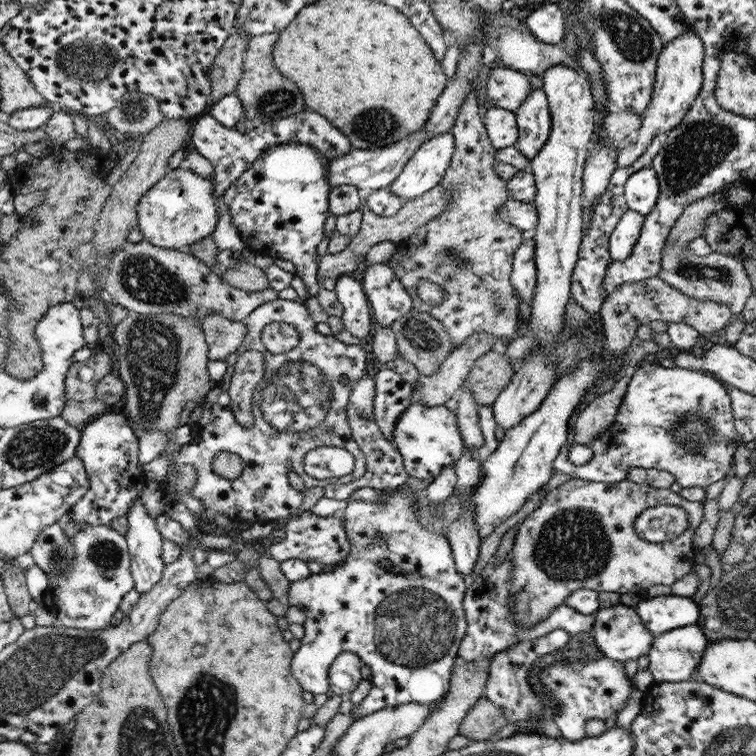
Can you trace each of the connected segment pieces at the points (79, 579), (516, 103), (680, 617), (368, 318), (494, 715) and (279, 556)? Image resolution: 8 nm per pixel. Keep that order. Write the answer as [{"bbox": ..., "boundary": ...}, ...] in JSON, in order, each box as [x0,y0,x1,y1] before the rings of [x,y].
[{"bbox":[41,517,135,631],"boundary":[[[67,517],[60,524],[75,548],[75,558],[65,570],[47,576],[49,588],[42,595],[41,604],[60,620],[63,627],[88,631],[108,629],[114,625],[112,618],[122,596],[132,590],[132,580],[135,580],[125,535],[112,530],[110,525],[94,526]]]},{"bbox":[486,67,532,111],"boundary":[[[495,67],[486,82],[486,96],[493,107],[518,111],[520,105],[530,95],[532,86],[528,75],[506,67]]]},{"bbox":[634,597,700,638],"boundary":[[[654,597],[639,602],[634,608],[654,638],[668,630],[697,624],[700,618],[700,604],[692,597]]]},{"bbox":[334,273,374,340],"boundary":[[[344,273],[337,277],[334,292],[344,307],[341,316],[344,329],[360,340],[369,338],[374,318],[371,316],[371,308],[363,284],[351,273]]]},{"bbox":[459,696,506,741],"boundary":[[[481,696],[466,714],[464,722],[460,724],[459,734],[476,741],[490,739],[506,726],[504,712],[498,707],[497,704],[488,700],[486,696]]]},{"bbox":[265,511,351,565],"boundary":[[[304,511],[287,522],[286,537],[283,541],[265,546],[265,554],[280,563],[296,558],[304,561],[314,560],[314,562],[318,562],[321,565],[337,564],[340,560],[344,560],[350,551],[351,544],[339,516],[321,517],[312,511]]]}]

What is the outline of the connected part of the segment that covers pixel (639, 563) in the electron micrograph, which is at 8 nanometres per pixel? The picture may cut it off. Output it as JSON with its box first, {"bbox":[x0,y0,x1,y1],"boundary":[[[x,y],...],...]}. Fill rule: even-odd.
{"bbox":[510,479,704,629],"boundary":[[[570,479],[552,489],[541,505],[524,520],[515,536],[511,550],[510,596],[512,596],[512,620],[524,629],[534,628],[540,620],[546,620],[554,608],[564,604],[566,597],[581,589],[617,594],[637,593],[655,585],[671,586],[689,574],[695,565],[693,538],[704,518],[701,502],[690,502],[678,494],[678,489],[654,488],[622,479],[620,482],[590,482]],[[669,504],[681,506],[687,512],[689,527],[684,534],[666,542],[648,542],[634,530],[635,518],[652,506]]]}

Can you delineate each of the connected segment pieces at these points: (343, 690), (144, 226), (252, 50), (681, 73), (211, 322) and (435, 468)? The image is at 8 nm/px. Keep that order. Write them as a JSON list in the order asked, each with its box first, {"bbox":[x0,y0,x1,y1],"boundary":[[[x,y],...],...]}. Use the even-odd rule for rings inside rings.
[{"bbox":[329,653,362,696],"boundary":[[[341,653],[329,668],[329,690],[333,694],[344,696],[354,692],[362,680],[361,665],[362,663],[356,654]]]},{"bbox":[137,166,218,250],"boundary":[[[183,166],[170,169],[167,174],[150,188],[140,199],[137,208],[137,226],[144,241],[152,246],[168,250],[188,250],[189,246],[212,236],[218,218],[215,187],[211,179],[185,169]]]},{"bbox":[235,32,304,124],"boundary":[[[278,32],[261,34],[250,38],[243,61],[243,76],[240,77],[235,93],[242,100],[243,116],[250,118],[256,124],[280,121],[292,117],[304,110],[304,100],[296,84],[286,80],[276,68],[272,60],[274,44],[278,40]]]},{"bbox":[616,28,705,168],"boundary":[[[690,28],[686,29],[677,39],[663,45],[657,60],[655,87],[653,88],[652,99],[648,103],[648,109],[643,114],[642,127],[634,138],[630,138],[626,146],[618,150],[616,158],[617,168],[624,168],[632,165],[647,146],[656,138],[680,126],[688,110],[696,101],[697,95],[703,85],[703,60],[705,50],[700,35]]]},{"bbox":[202,312,248,361],"boundary":[[[217,312],[208,313],[202,320],[202,326],[211,346],[212,360],[224,361],[234,354],[248,332],[244,321],[228,320]]]},{"bbox":[391,399,465,482],"boundary":[[[415,399],[397,418],[391,442],[401,454],[406,472],[412,477],[430,482],[440,474],[441,468],[456,464],[465,452],[456,413],[445,405],[430,406]]]}]

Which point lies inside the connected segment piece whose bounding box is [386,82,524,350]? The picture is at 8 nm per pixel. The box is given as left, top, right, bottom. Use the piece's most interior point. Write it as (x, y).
(468, 250)

